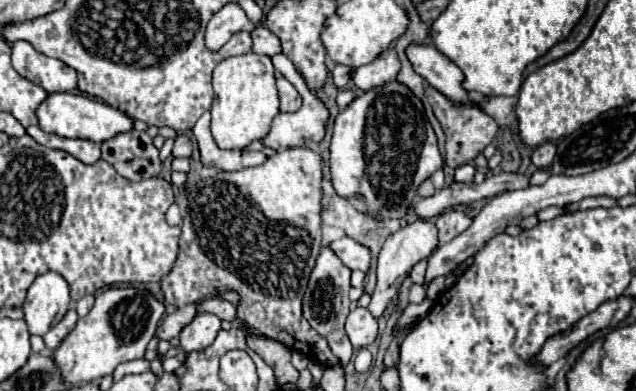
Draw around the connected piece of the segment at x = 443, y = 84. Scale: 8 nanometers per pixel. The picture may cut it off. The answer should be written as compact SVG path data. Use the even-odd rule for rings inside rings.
M411 43L411 45L407 45L405 53L407 53L407 59L411 61L415 73L419 73L431 87L435 87L437 91L441 91L443 95L447 95L451 101L455 101L455 103L481 105L481 103L475 103L475 101L471 101L471 99L467 97L467 91L465 91L463 85L461 85L461 83L463 83L463 73L461 73L461 69L459 69L455 63L451 63L443 53L439 53L431 43Z

